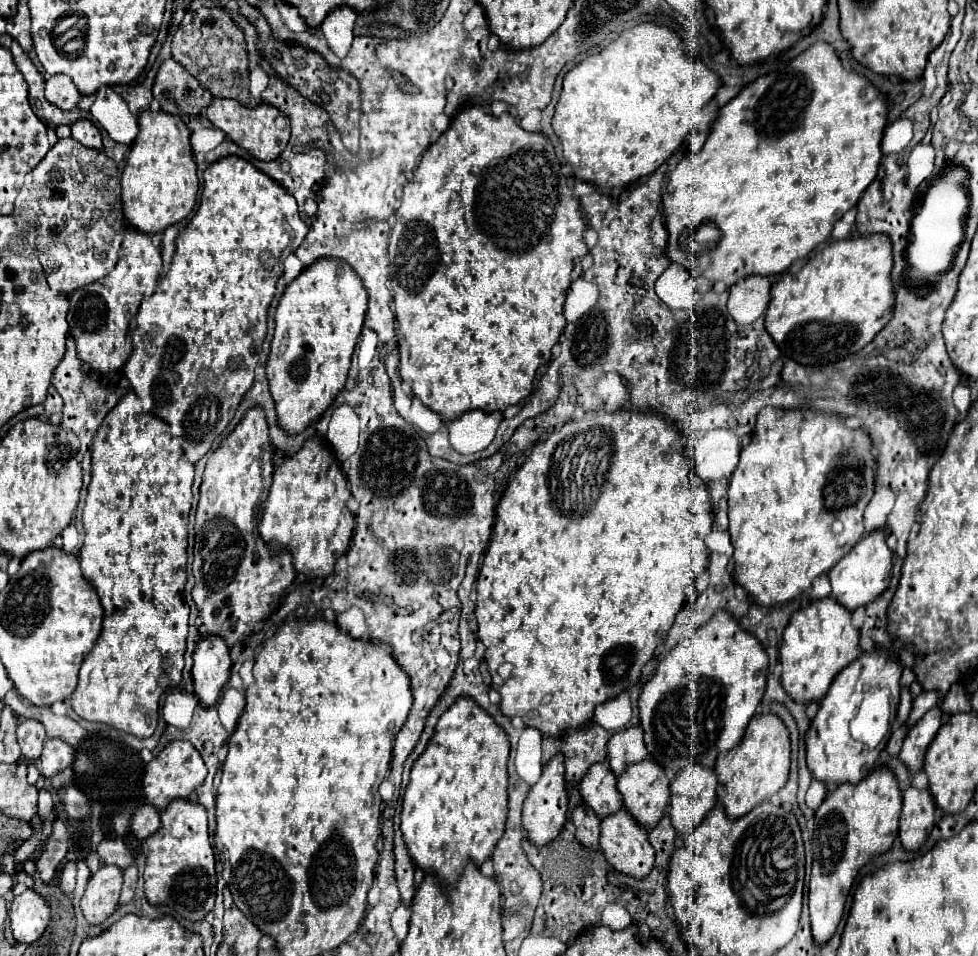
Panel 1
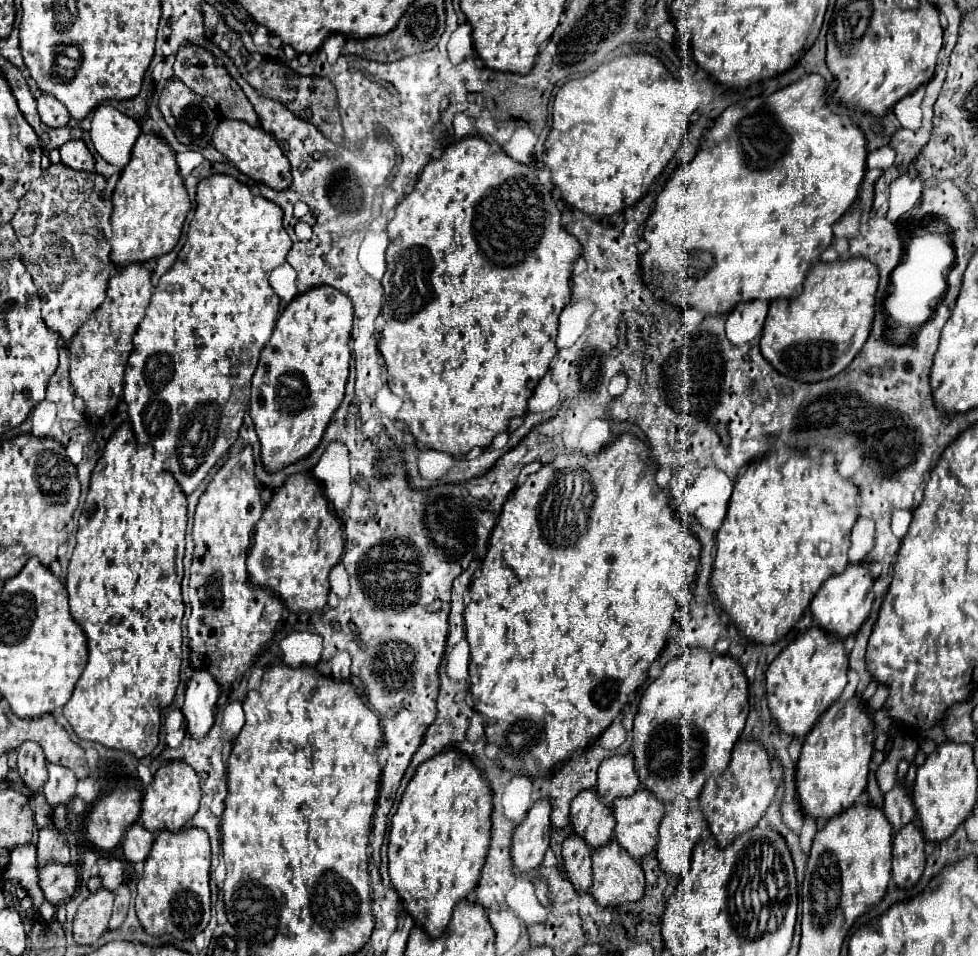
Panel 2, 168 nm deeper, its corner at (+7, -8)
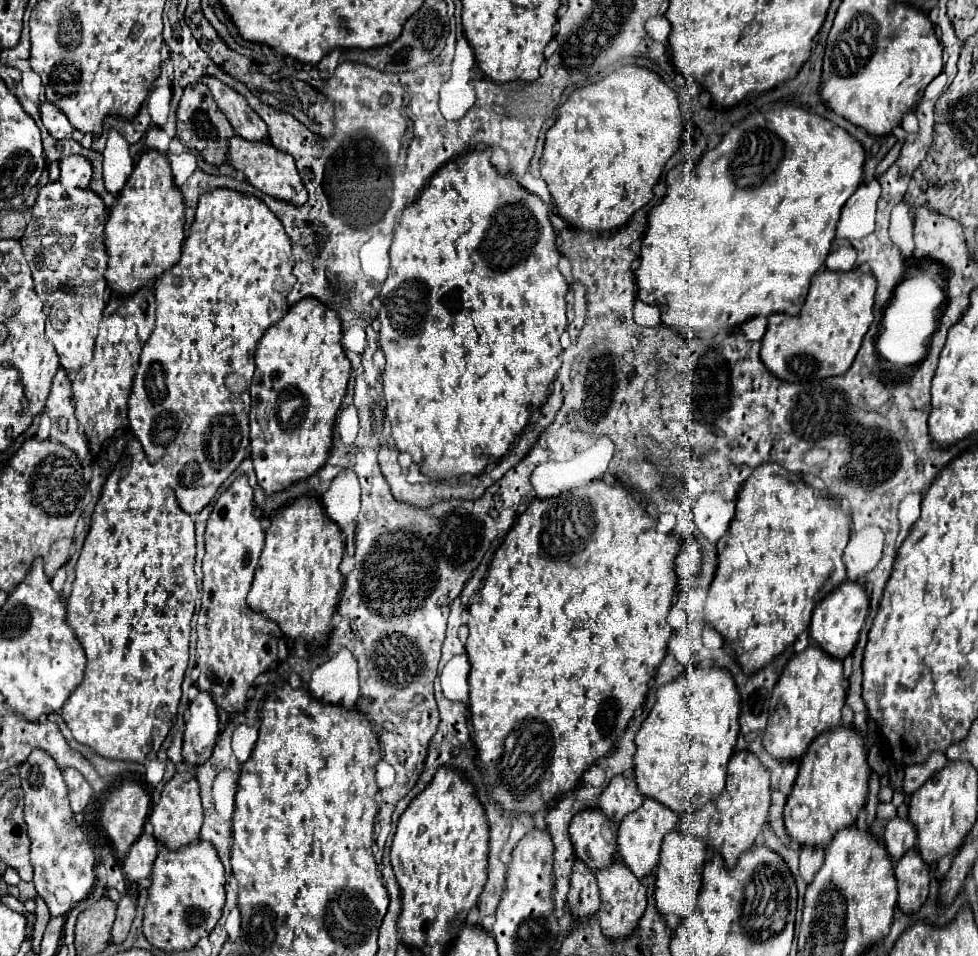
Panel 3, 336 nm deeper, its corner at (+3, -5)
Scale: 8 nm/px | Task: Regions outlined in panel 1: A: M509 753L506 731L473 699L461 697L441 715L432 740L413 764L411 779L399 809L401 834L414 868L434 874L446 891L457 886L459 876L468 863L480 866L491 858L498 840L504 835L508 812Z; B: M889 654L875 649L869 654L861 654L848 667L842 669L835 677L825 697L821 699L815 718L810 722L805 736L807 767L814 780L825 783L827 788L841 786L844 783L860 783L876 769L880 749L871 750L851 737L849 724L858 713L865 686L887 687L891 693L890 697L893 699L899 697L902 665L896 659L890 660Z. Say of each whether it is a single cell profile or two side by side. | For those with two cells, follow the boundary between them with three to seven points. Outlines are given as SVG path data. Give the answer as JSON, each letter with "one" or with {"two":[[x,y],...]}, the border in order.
{"A":"one","B":"one"}

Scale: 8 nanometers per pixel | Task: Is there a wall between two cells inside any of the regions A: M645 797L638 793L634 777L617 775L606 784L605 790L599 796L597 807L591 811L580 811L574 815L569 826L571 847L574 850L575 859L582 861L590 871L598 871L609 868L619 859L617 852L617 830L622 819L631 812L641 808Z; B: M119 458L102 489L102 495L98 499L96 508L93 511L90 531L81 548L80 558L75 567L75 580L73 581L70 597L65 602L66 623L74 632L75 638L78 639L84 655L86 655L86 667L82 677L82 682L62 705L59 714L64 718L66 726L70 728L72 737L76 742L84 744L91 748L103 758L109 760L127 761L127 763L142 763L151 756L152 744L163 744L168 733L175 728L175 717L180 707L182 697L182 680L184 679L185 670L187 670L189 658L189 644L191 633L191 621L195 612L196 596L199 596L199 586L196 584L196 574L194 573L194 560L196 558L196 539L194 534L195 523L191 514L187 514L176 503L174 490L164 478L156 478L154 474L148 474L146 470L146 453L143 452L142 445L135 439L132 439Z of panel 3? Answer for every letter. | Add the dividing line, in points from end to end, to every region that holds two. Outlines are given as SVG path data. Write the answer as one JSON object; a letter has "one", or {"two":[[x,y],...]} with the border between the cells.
{"A":{"two":[[597,807],[602,814],[618,825]]},"B":"one"}

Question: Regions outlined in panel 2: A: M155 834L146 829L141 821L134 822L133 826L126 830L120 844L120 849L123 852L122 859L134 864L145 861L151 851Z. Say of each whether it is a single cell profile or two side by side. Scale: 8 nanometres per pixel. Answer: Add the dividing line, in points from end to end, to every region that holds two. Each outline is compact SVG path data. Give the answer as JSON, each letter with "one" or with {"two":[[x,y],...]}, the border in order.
{"A":"one"}

